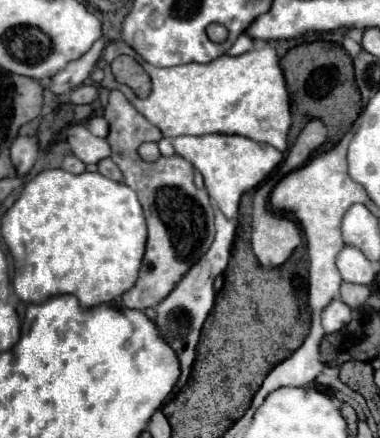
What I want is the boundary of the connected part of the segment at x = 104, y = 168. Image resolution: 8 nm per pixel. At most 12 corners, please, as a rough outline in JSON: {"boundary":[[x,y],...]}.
{"boundary":[[111,159],[99,161],[99,173],[123,181],[119,167]]}

